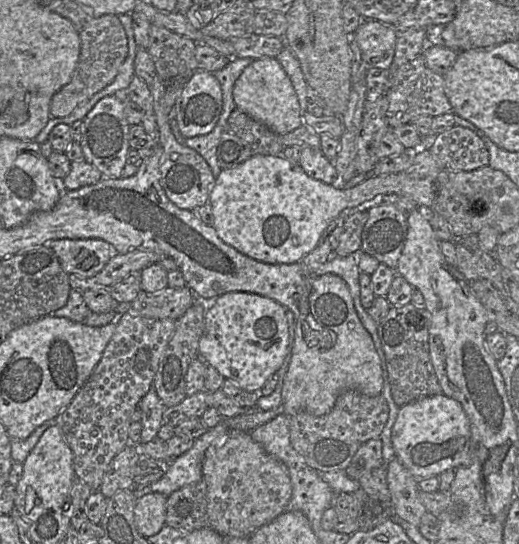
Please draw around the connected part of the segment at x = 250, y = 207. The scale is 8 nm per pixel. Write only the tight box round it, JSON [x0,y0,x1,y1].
[209,155,436,264]

